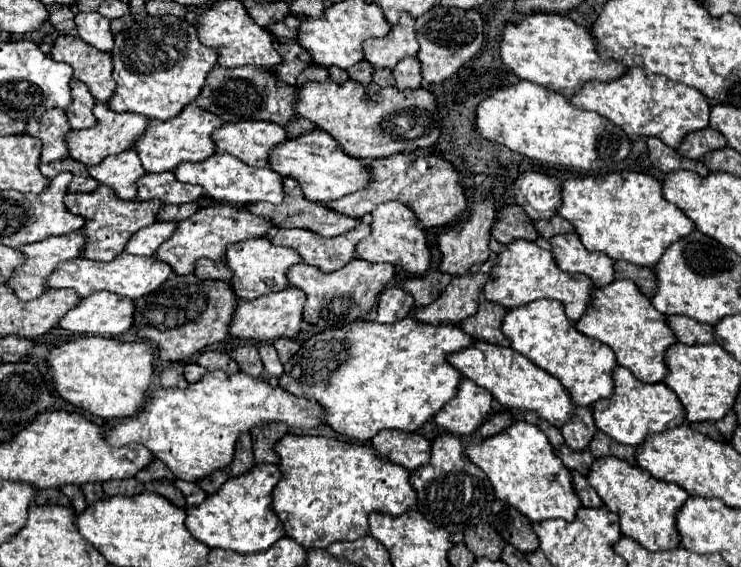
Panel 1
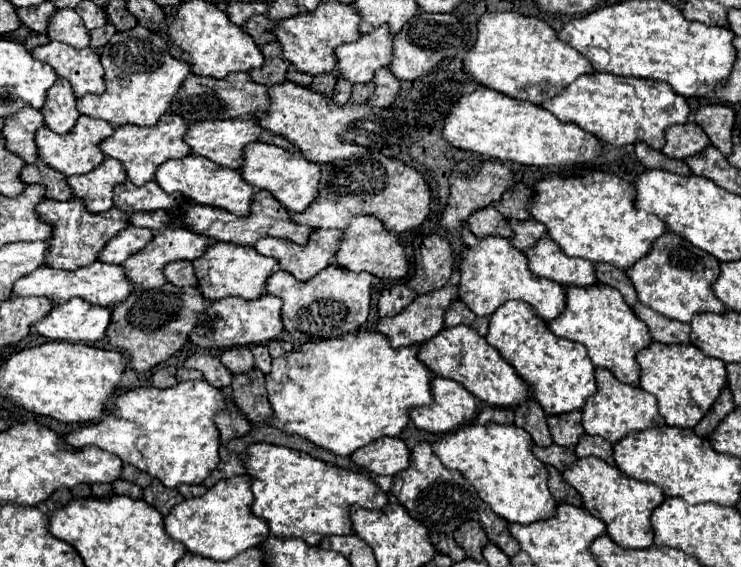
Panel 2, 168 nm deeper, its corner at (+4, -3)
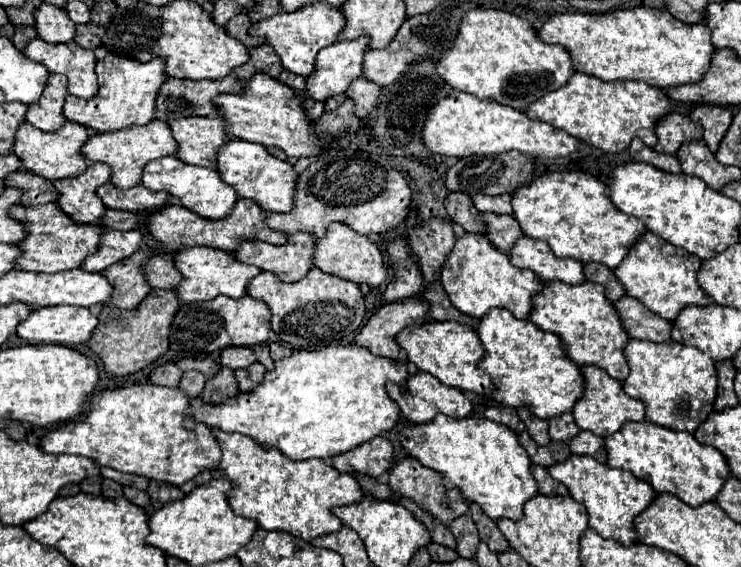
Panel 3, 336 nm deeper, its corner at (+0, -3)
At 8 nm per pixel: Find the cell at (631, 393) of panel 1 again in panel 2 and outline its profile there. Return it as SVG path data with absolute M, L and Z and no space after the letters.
M596 368L596 394L590 396L586 400L586 404L582 406L582 426L586 430L586 434L590 436L602 436L608 442L618 442L620 438L624 438L626 434L634 432L634 430L646 430L646 428L654 428L654 426L664 426L662 416L658 416L658 406L656 406L656 398L642 392L636 386L628 386L628 384L620 384L612 372L604 370L604 368Z

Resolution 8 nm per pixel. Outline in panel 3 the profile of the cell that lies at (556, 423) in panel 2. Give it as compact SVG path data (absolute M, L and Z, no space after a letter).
M566 412L566 414L562 414L562 416L550 418L548 422L550 422L550 438L552 438L552 440L568 442L568 440L572 440L572 438L580 432L580 428L578 428L576 422L574 422L572 412Z

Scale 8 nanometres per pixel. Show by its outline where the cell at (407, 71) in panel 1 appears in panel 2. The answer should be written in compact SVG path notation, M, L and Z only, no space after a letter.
M386 68L376 70L372 82L374 82L376 88L374 88L372 96L368 98L368 104L370 106L380 106L380 108L390 106L390 102L394 100L394 96L400 90L400 82L394 76L388 76L388 70Z

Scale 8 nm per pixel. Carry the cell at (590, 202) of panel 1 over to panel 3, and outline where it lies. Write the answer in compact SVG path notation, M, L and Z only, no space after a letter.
M550 172L536 178L530 186L518 188L512 198L514 218L530 238L550 244L560 258L576 258L580 262L600 262L616 268L630 248L646 234L646 228L634 216L620 212L608 200L604 182L588 172Z

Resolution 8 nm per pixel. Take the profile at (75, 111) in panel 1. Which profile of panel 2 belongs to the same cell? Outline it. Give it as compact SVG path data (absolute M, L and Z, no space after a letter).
M58 78L46 94L46 102L40 108L44 114L44 126L56 134L66 134L78 120L76 112L76 96L68 80Z

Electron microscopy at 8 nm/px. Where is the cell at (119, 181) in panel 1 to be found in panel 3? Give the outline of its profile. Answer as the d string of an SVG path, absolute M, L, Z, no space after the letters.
M90 164L82 176L56 180L54 186L60 192L58 206L76 222L96 224L104 216L104 202L96 196L96 188L110 180L112 172L108 164Z

